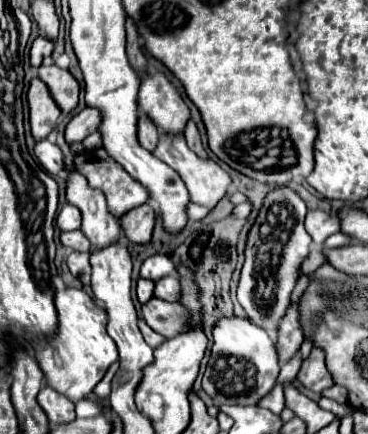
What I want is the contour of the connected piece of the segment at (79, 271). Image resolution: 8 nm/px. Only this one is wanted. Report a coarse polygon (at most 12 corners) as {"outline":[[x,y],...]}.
{"outline":[[73,251],[67,265],[81,283],[89,283],[89,253]]}

